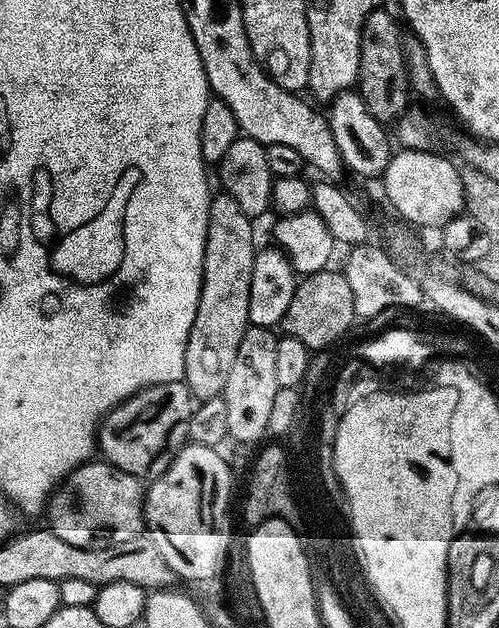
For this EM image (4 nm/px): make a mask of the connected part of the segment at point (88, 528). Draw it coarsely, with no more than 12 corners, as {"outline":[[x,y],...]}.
{"outline":[[81,464],[49,496],[48,530],[110,547],[143,531],[143,483]]}

